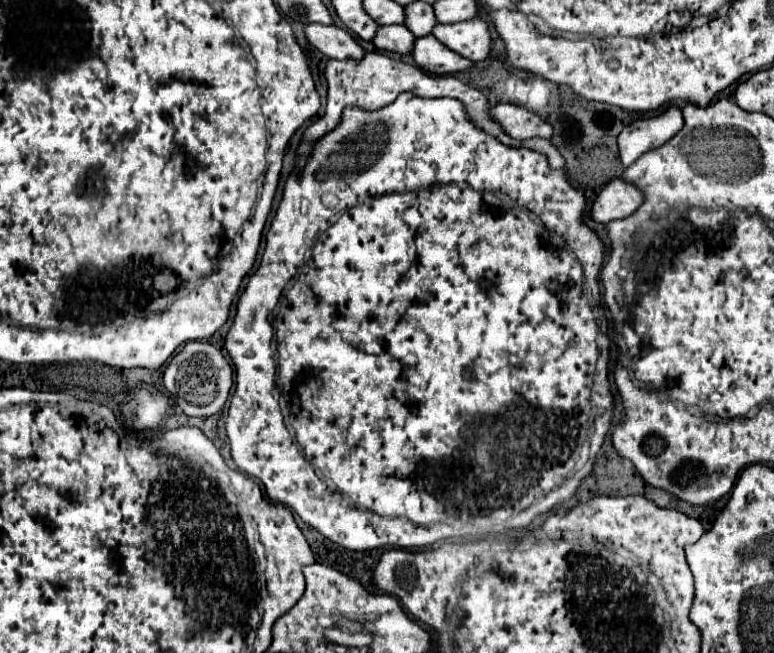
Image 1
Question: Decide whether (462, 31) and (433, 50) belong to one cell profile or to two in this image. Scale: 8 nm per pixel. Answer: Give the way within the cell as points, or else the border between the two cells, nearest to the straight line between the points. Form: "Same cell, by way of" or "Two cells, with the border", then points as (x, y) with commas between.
Two cells, with the border (432, 34), (440, 42), (442, 42), (443, 45), (446, 45), (447, 49), (453, 50), (455, 53), (462, 55), (464, 58), (470, 59), (473, 63)

